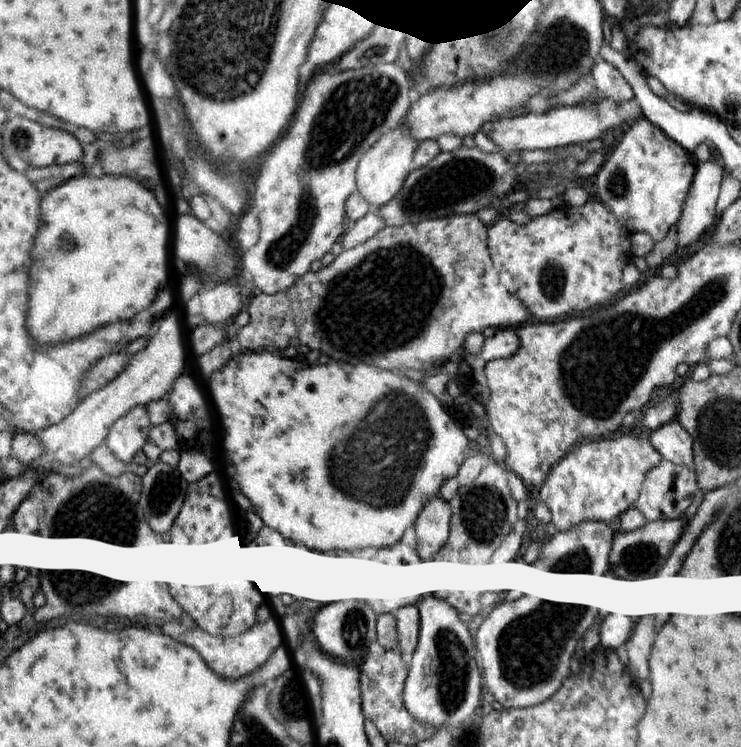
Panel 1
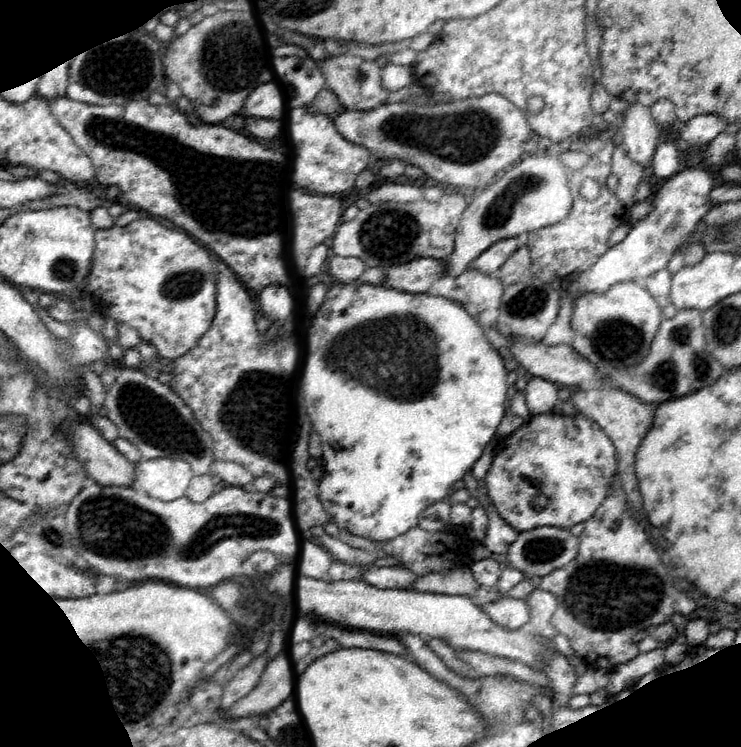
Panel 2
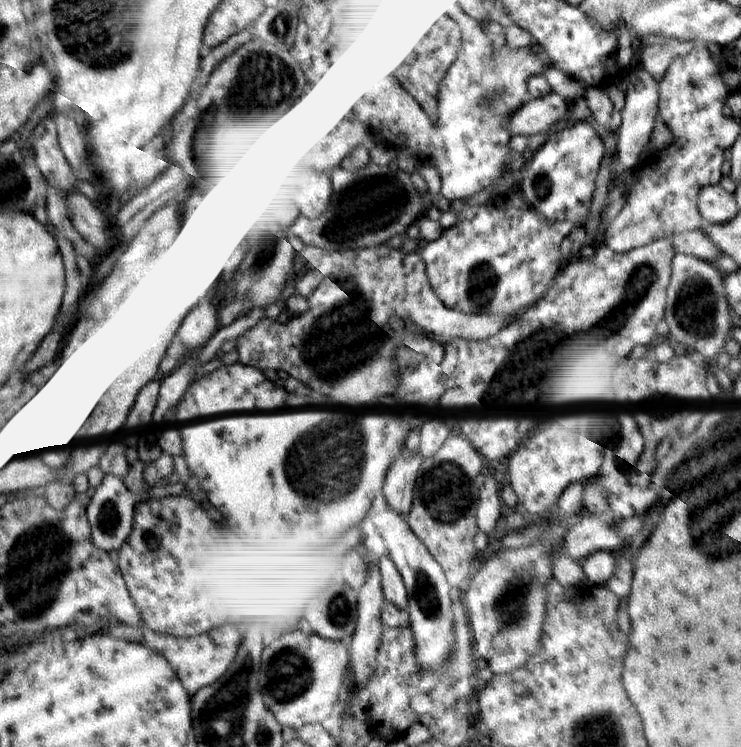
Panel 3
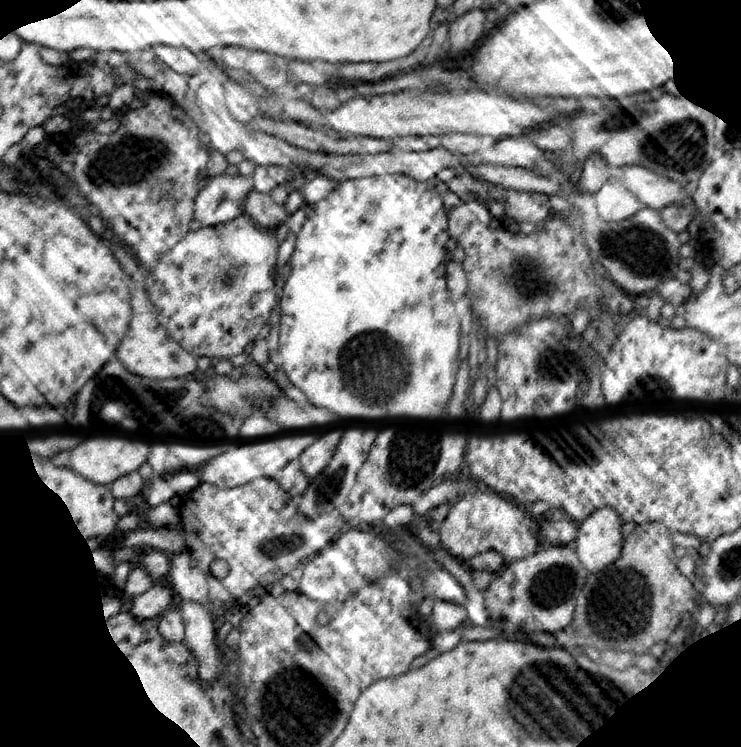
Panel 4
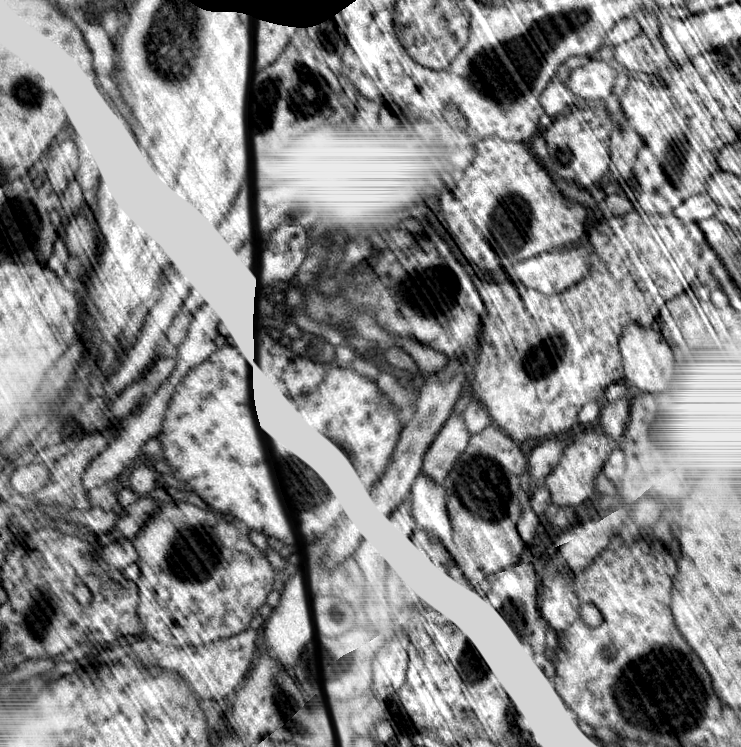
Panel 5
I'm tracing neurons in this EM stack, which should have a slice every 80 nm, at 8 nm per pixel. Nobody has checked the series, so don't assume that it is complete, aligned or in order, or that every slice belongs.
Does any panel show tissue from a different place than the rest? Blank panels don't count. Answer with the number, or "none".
none

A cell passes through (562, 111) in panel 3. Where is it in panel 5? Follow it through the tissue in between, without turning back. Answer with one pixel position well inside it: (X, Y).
(595, 81)

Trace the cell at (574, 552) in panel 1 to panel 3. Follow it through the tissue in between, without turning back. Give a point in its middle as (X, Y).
(505, 606)

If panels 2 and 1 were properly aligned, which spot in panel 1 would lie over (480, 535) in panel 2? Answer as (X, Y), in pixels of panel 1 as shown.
(203, 447)

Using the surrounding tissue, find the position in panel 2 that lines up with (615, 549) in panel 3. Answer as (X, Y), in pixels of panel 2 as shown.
(367, 68)

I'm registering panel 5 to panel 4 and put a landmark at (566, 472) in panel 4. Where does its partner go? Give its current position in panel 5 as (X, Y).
(579, 363)

